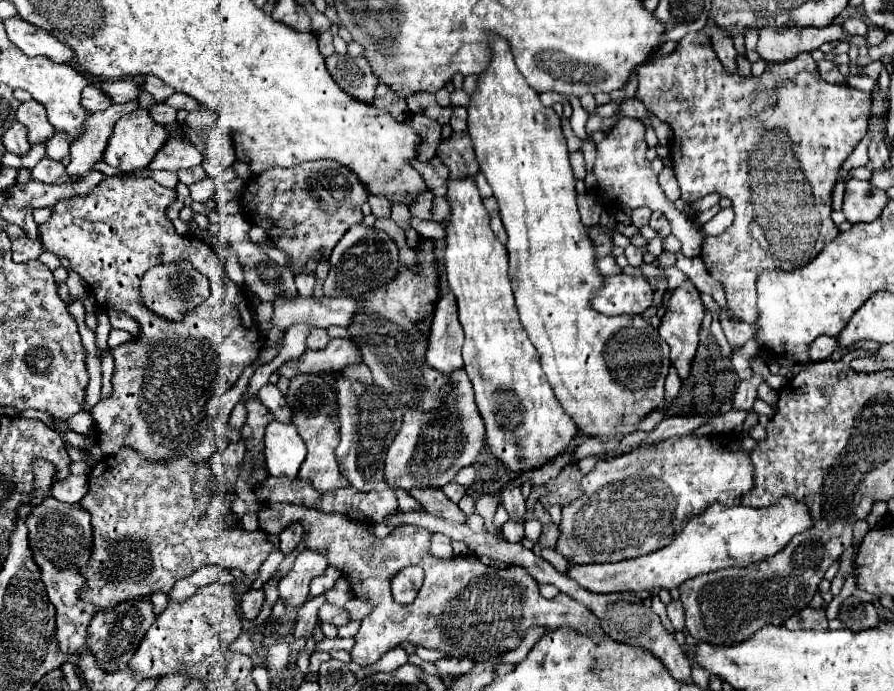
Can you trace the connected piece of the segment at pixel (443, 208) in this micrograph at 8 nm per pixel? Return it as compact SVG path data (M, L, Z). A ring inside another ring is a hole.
M435 197L433 201L432 220L441 222L445 217L447 219L450 213L451 209L445 197L443 197L443 199L437 199L437 197Z

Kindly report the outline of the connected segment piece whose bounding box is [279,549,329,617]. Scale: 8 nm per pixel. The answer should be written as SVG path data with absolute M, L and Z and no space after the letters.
M301 551L291 573L279 581L279 597L287 603L287 617L291 617L309 597L309 581L323 575L329 561L327 551Z

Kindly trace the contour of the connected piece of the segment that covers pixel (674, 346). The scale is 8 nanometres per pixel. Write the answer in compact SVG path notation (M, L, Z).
M687 281L681 287L677 287L675 293L671 295L671 299L667 303L667 313L663 315L661 325L659 325L659 335L671 347L671 363L677 369L677 375L681 377L681 381L687 379L691 373L691 363L693 363L693 357L699 347L699 329L701 329L703 313L705 313L705 307L701 303L699 291L693 287L691 281Z

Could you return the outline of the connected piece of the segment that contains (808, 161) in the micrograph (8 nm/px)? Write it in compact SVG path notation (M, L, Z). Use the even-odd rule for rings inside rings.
M685 37L679 41L677 49L667 57L657 57L651 63L645 63L637 69L639 89L635 99L639 99L649 113L669 123L673 129L671 157L673 171L681 189L681 199L691 203L710 193L719 193L733 201L735 221L733 225L717 237L707 237L703 243L701 259L707 265L707 271L717 279L727 295L727 307L745 323L755 323L757 313L757 291L755 281L759 273L767 269L791 271L807 265L815 259L821 249L839 235L839 227L831 219L831 191L843 161L851 155L857 143L867 135L867 121L871 109L869 93L863 93L849 85L829 85L817 73L817 65L811 55L801 53L785 65L795 69L793 77L783 83L773 81L767 73L763 77L741 77L729 75L711 45L705 43L705 37ZM755 113L745 125L741 123L743 115ZM757 133L757 139L751 135Z

